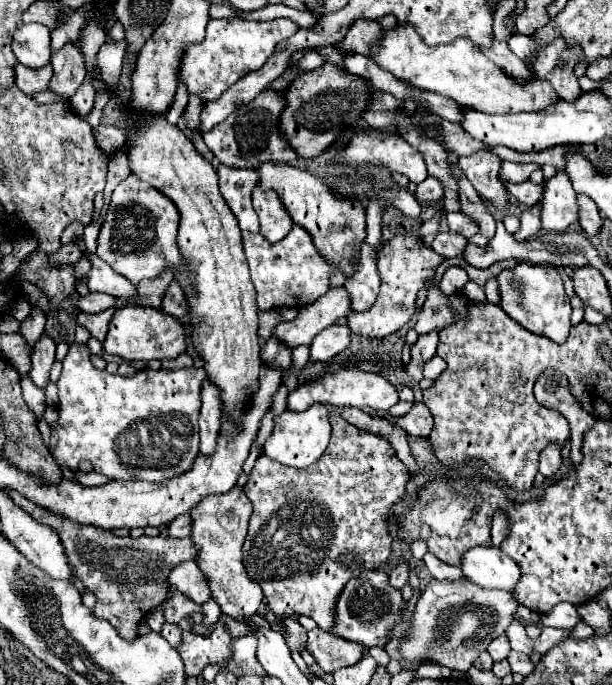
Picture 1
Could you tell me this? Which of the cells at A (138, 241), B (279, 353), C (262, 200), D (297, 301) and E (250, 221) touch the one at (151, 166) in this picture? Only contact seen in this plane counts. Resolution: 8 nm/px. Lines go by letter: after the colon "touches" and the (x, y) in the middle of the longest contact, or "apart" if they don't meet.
A: touches (176, 209)
B: touches (260, 354)
C: apart
D: touches (245, 256)
E: touches (226, 202)

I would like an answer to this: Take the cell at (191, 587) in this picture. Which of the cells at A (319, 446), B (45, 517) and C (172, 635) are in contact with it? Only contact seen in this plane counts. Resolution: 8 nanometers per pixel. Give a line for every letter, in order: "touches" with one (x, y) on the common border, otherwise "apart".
A: apart
B: touches (173, 567)
C: apart

